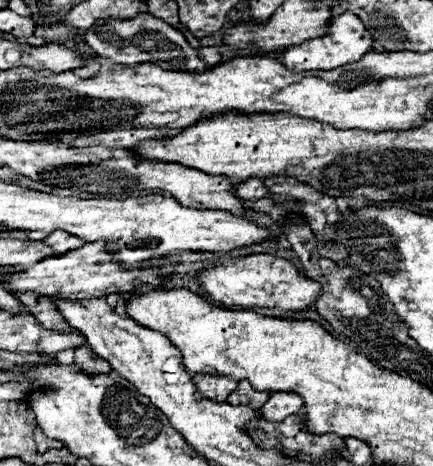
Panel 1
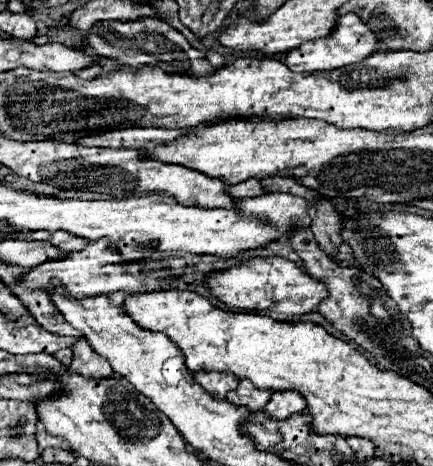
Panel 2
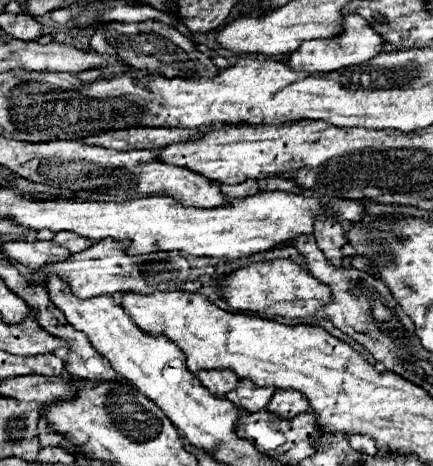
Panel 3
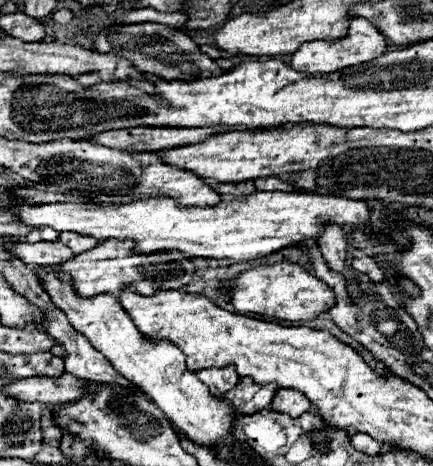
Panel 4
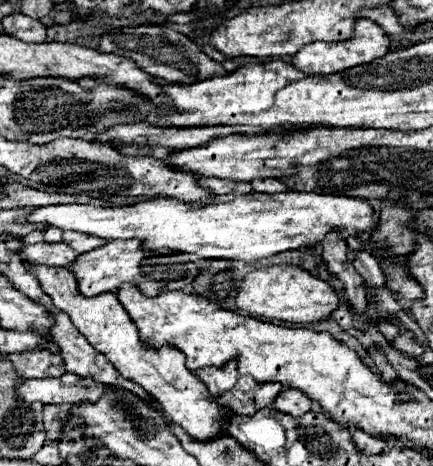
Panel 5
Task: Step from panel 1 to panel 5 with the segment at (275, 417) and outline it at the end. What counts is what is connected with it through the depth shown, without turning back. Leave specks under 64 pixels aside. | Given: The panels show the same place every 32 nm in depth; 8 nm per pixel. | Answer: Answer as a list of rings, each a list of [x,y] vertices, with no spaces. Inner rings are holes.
[[[286,388],[276,396],[276,400],[272,402],[272,408],[298,418],[310,410],[310,404],[312,404],[312,400],[308,400],[308,396],[304,396],[304,392],[296,392],[294,388]]]

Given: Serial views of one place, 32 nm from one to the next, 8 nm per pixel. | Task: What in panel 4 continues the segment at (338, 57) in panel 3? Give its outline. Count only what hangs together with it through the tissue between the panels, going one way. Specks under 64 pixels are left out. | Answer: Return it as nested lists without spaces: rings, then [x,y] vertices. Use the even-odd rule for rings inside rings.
[[[352,16],[350,18],[350,26],[348,26],[348,34],[340,40],[312,40],[312,42],[304,42],[294,54],[292,54],[292,62],[290,66],[294,70],[306,72],[306,74],[328,74],[328,72],[336,72],[348,66],[356,66],[362,62],[368,62],[376,56],[380,56],[386,50],[386,40],[384,36],[366,20],[360,16]]]

